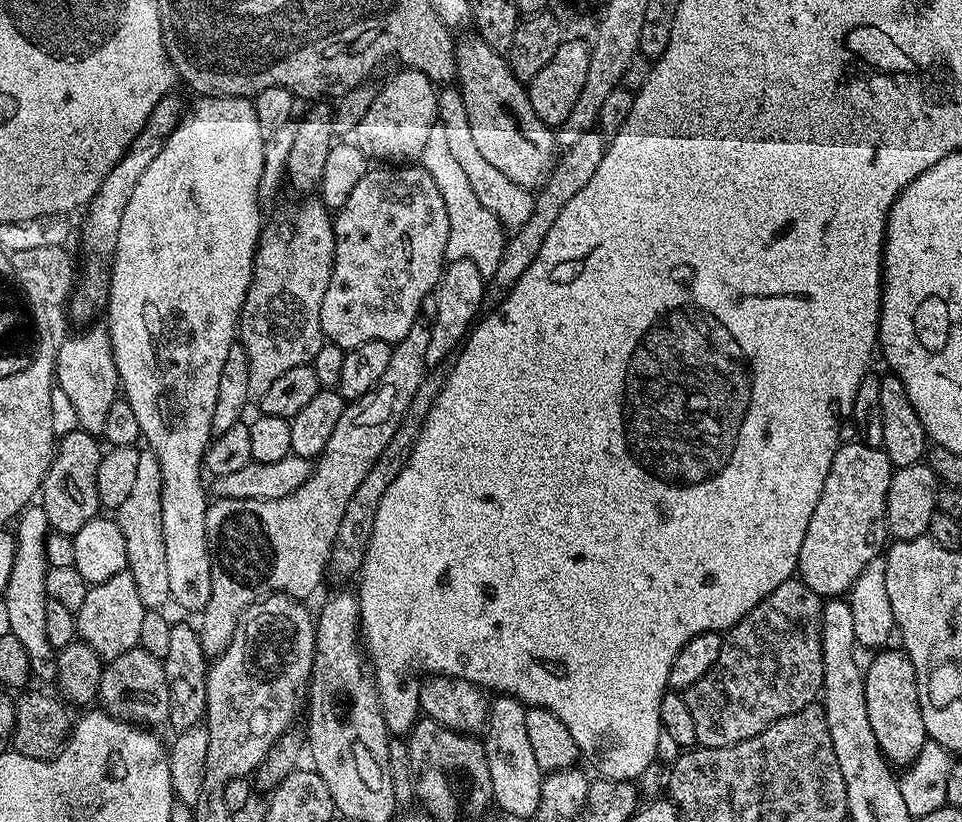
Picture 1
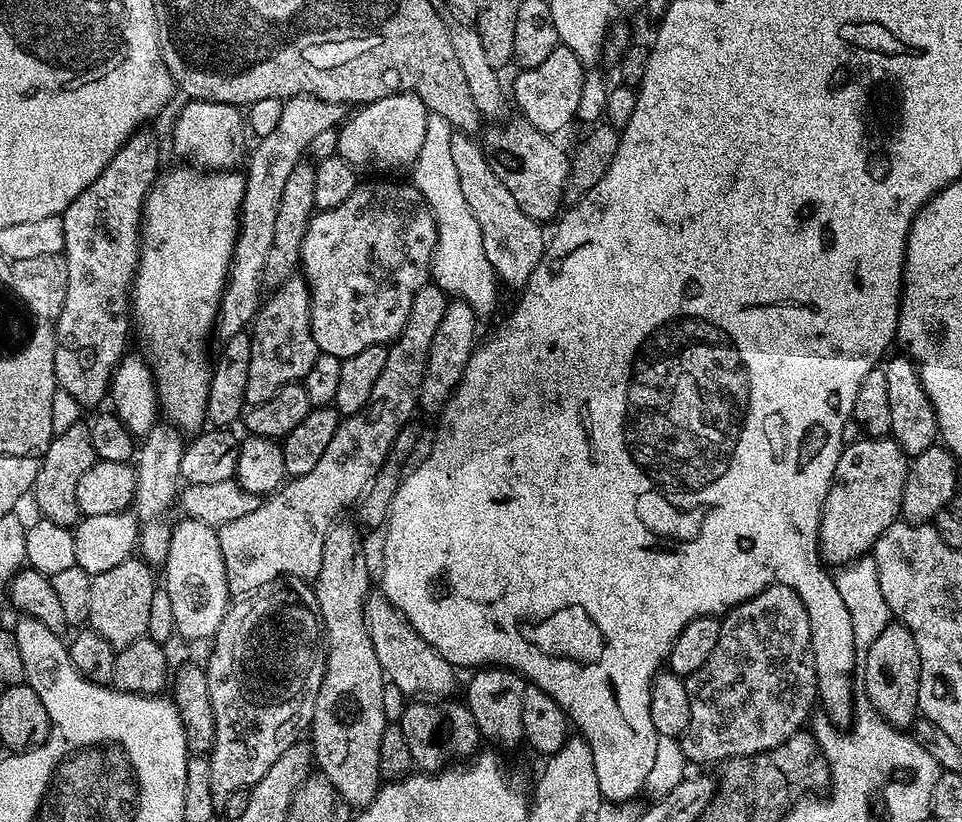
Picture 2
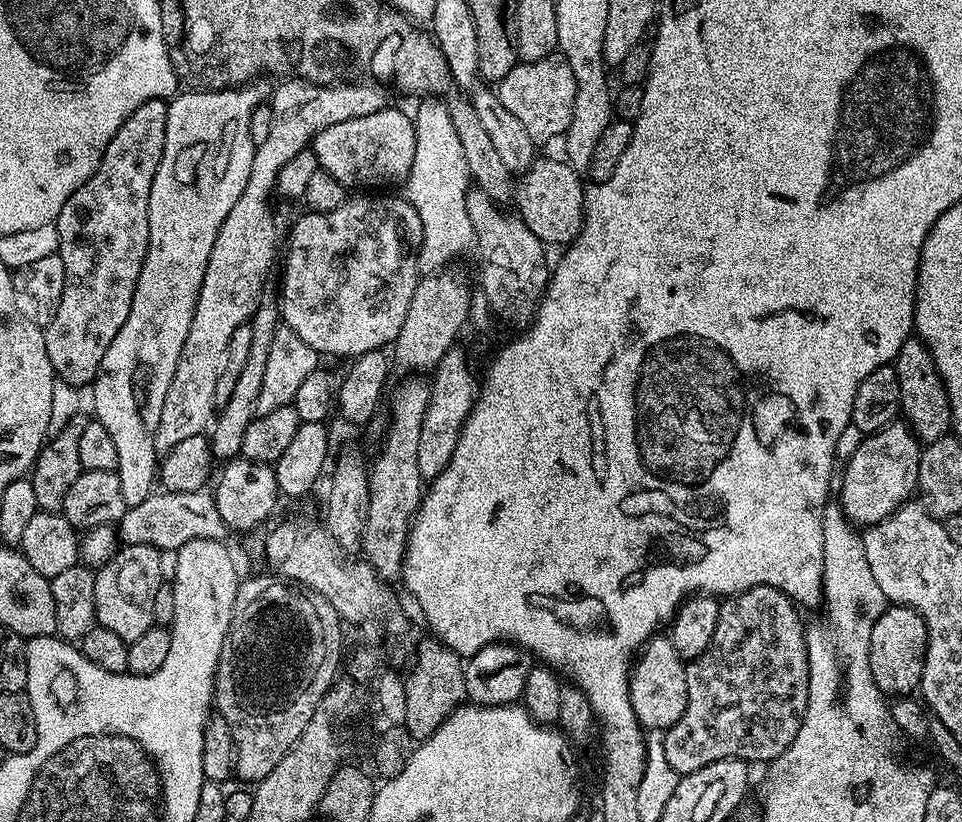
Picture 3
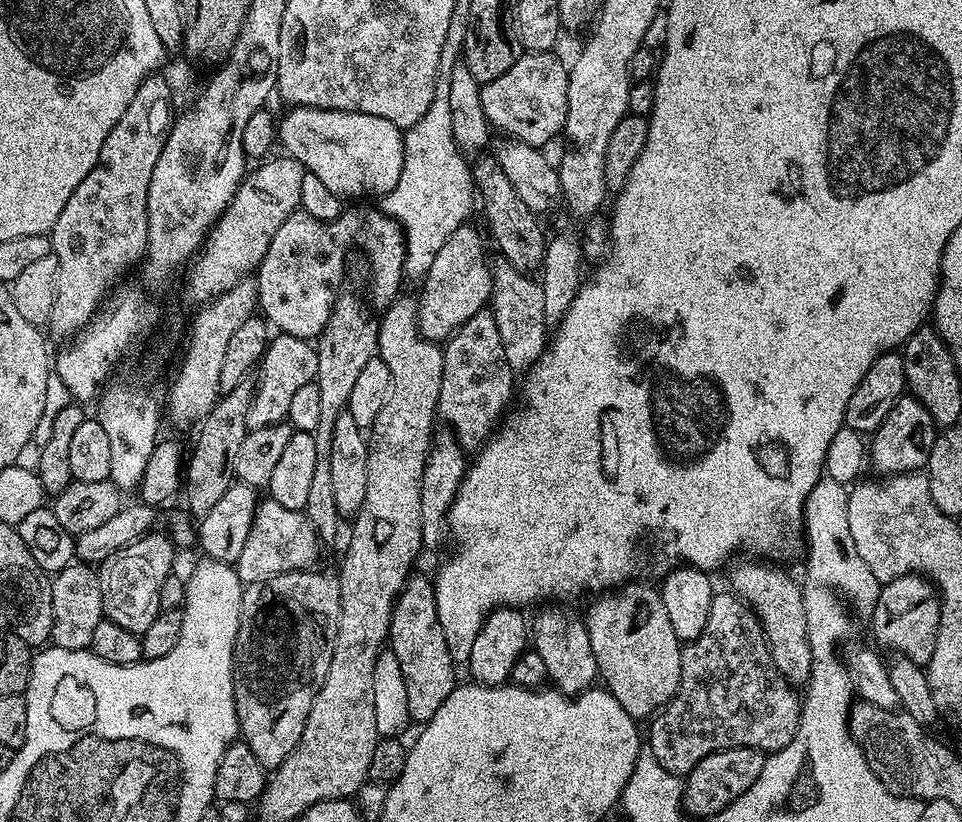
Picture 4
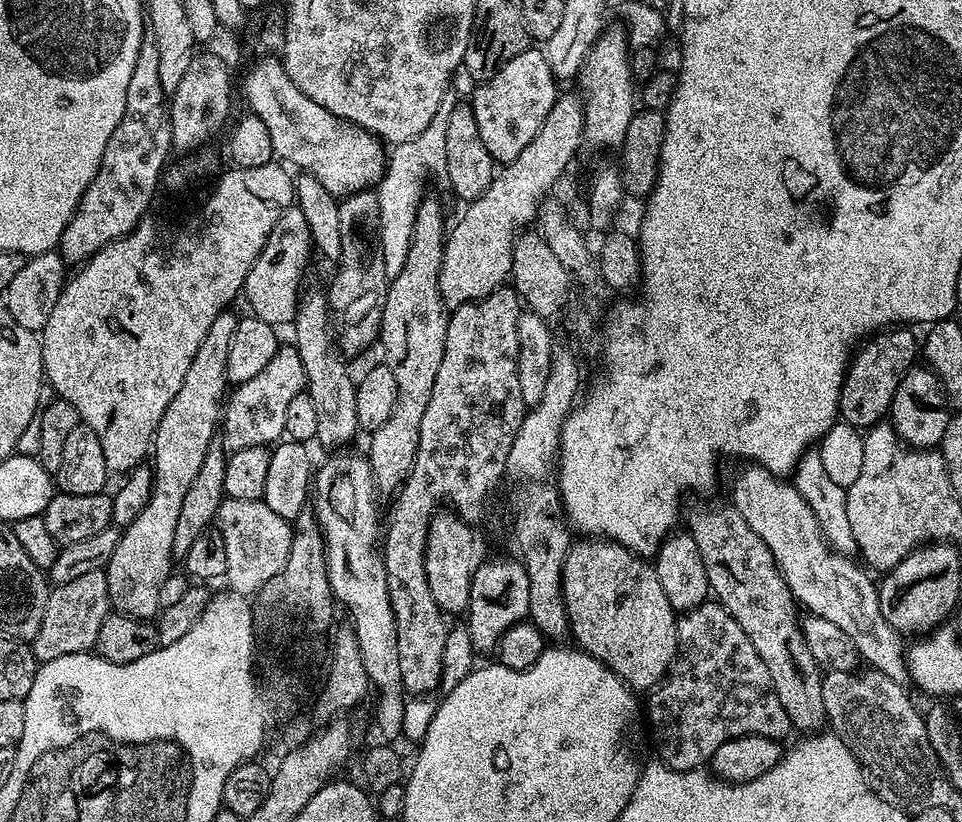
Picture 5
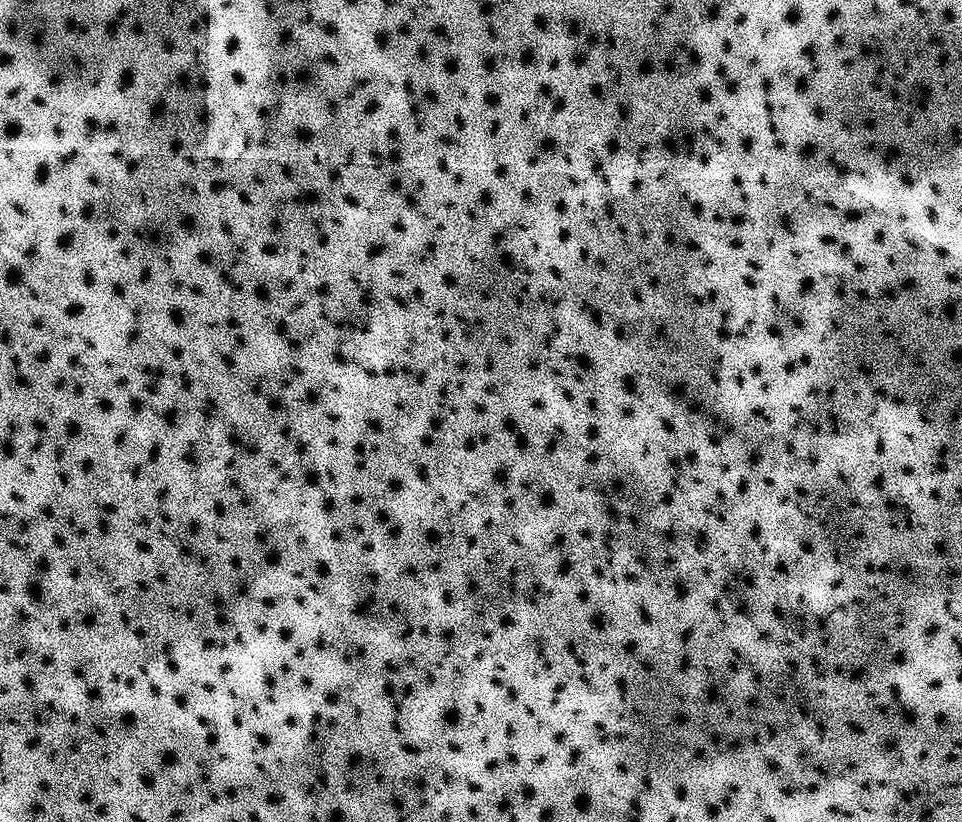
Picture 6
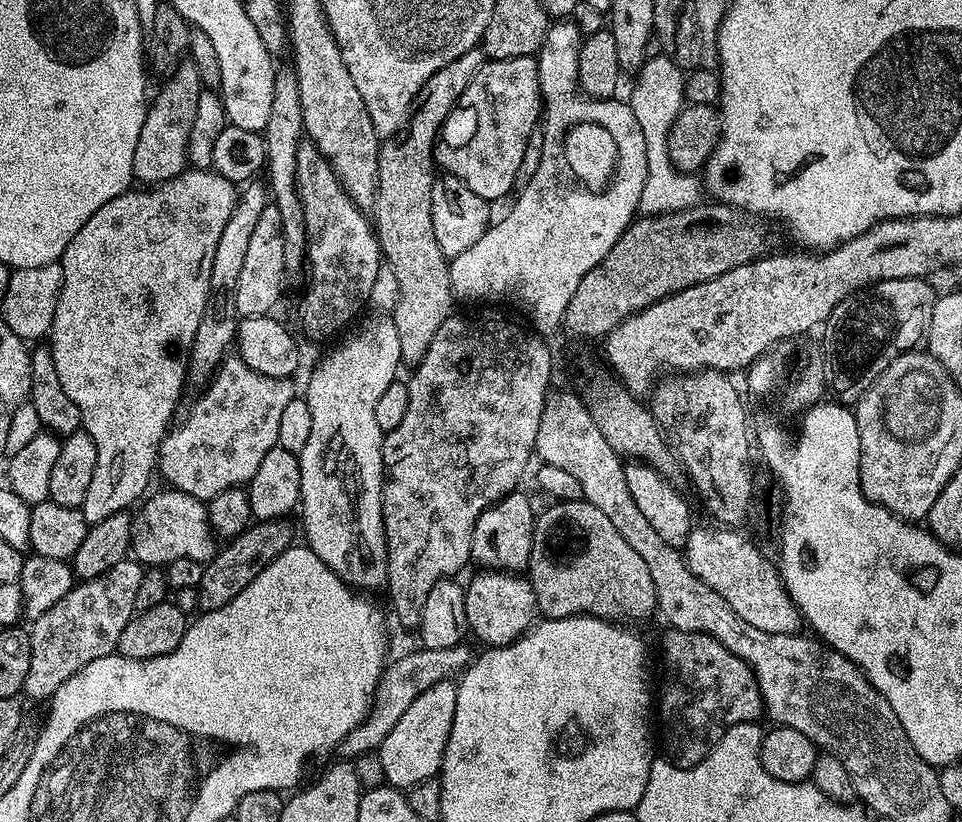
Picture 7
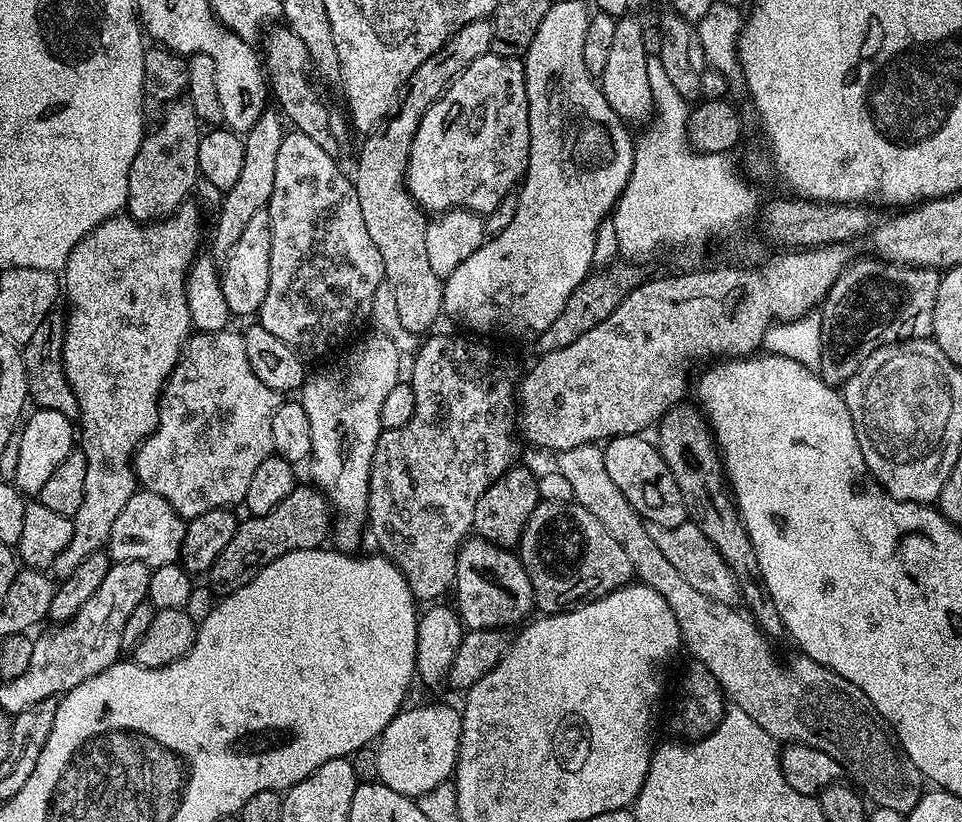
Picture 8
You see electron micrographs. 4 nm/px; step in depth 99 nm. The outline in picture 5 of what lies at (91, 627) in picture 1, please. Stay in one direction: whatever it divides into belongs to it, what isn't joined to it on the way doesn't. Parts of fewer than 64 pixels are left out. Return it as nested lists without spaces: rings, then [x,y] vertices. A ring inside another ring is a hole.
[[[232,310],[222,311],[214,318],[210,330],[206,330],[206,338],[202,338],[202,346],[198,346],[198,354],[194,354],[194,362],[190,362],[190,370],[186,370],[186,378],[182,378],[178,394],[174,394],[174,402],[166,406],[166,414],[162,414],[162,422],[158,422],[156,439],[151,447],[154,455],[150,467],[154,479],[150,502],[146,502],[134,522],[121,531],[120,541],[114,546],[114,554],[106,565],[112,608],[127,616],[152,620],[161,609],[161,587],[167,576],[174,572],[174,530],[182,500],[201,470],[207,448],[217,437],[222,420],[222,409],[226,404],[224,388],[229,387],[226,358],[230,354],[237,319],[237,313]]]

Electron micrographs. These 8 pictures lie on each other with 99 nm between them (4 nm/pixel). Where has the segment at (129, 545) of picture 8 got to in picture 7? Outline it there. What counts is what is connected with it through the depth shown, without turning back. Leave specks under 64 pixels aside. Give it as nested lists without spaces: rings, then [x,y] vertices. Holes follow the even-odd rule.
[[[153,491],[139,505],[140,513],[137,511],[133,515],[131,555],[144,566],[167,566],[182,558],[211,560],[218,551],[218,542],[208,525],[207,507],[185,492],[163,491]]]

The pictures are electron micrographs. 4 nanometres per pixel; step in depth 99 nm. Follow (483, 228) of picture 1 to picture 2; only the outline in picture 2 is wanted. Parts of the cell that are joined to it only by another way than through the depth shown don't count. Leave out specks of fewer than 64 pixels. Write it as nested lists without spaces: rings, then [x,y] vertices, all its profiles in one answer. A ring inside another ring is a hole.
[[[429,113],[422,150],[412,167],[412,182],[426,198],[435,216],[436,246],[432,256],[431,281],[449,295],[464,300],[478,318],[484,318],[496,308],[496,299],[500,296],[496,289],[498,279],[494,266],[482,252],[483,242],[478,222],[475,221],[474,214],[470,214],[465,196],[460,196],[462,186],[459,185],[458,170],[455,169],[450,151],[453,135],[453,126],[446,118]]]

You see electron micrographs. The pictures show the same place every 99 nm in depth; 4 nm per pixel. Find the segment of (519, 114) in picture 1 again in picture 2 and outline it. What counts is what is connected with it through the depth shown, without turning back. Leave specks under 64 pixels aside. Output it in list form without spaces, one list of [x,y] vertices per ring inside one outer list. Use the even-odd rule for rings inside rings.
[[[523,118],[515,119],[510,121],[505,128],[489,127],[492,129],[488,133],[487,131],[483,133],[485,136],[484,140],[482,139],[482,147],[494,174],[498,174],[502,186],[506,186],[510,194],[514,194],[518,206],[522,206],[522,211],[539,222],[555,221],[564,199],[569,153],[567,151],[564,153],[552,141],[555,139],[549,133],[539,132],[533,124],[529,124]]]

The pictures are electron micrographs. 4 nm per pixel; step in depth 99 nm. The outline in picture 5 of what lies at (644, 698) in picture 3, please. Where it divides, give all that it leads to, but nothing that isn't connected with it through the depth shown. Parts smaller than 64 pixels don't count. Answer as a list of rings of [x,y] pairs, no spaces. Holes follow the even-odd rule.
[[[577,539],[564,559],[564,605],[571,637],[577,640],[575,643],[610,670],[614,670],[614,674],[618,674],[618,678],[622,678],[622,682],[633,692],[647,693],[667,677],[676,658],[678,614],[666,599],[656,569],[647,559],[612,540]]]

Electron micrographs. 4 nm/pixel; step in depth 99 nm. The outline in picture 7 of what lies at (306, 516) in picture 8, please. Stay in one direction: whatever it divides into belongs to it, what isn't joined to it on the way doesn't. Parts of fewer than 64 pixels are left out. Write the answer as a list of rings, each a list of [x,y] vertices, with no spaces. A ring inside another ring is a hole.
[[[287,519],[253,523],[242,534],[231,537],[225,543],[228,545],[225,548],[223,545],[216,555],[204,564],[202,582],[198,589],[198,606],[200,602],[201,613],[218,610],[226,606],[226,602],[238,598],[238,594],[242,594],[242,590],[246,590],[246,586],[250,586],[250,582],[254,582],[254,578],[258,578],[258,574],[262,574],[262,570],[266,570],[266,566],[270,566],[270,562],[274,562],[278,554],[293,547],[292,528],[288,523]]]

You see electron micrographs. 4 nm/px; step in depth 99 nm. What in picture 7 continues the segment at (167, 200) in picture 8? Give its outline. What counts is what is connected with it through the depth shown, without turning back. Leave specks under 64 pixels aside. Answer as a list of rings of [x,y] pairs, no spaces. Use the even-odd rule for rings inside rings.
[[[185,62],[177,66],[163,84],[164,89],[153,100],[151,97],[142,122],[142,134],[138,134],[138,146],[134,146],[132,175],[137,181],[141,180],[144,186],[164,184],[179,172],[185,171],[189,163],[188,143],[202,91],[198,70],[191,62]]]

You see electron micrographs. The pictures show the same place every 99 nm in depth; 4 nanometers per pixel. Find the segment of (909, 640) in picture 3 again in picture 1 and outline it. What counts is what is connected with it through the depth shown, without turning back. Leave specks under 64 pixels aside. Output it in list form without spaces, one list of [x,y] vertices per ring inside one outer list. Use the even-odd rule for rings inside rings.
[[[903,650],[888,651],[877,651],[868,668],[866,664],[863,673],[866,714],[870,717],[870,730],[874,730],[874,738],[878,738],[878,746],[888,763],[907,766],[916,761],[918,754],[922,754],[922,746],[929,743],[928,731],[922,722],[914,662]]]

